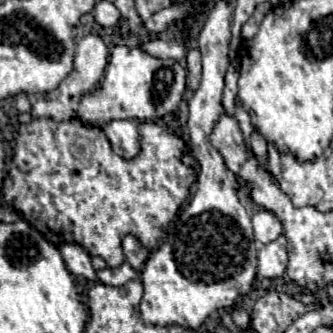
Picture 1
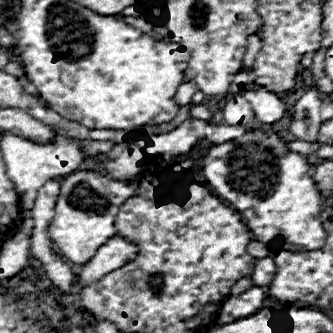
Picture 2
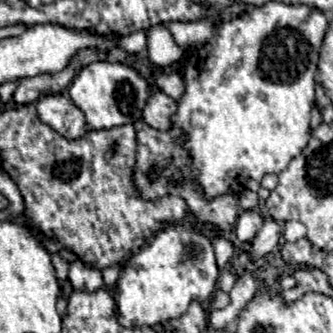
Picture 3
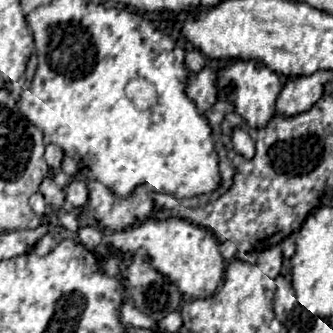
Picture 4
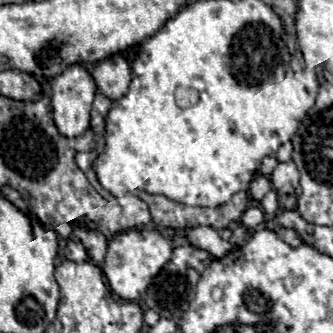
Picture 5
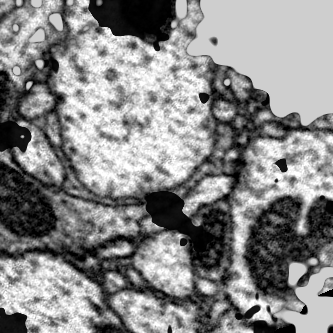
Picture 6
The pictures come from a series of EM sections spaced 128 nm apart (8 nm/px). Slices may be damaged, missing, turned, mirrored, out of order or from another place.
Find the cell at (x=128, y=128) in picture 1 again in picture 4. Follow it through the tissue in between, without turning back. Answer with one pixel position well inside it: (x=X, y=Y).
(x=299, y=95)

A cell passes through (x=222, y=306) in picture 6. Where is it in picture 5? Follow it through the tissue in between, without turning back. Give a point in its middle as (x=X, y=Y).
(x=166, y=328)

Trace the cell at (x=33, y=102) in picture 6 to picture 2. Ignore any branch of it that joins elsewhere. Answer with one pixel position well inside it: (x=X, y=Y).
(x=126, y=161)

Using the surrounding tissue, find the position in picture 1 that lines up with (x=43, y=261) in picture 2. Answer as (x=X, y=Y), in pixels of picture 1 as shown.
(x=88, y=53)

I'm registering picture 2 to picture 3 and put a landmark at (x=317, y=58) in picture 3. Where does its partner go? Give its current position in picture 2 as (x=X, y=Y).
(x=82, y=13)

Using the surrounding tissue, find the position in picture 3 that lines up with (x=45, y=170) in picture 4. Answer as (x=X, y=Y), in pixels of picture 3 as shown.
(x=284, y=196)

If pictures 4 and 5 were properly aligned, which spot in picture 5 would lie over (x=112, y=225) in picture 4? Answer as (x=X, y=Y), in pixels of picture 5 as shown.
(x=221, y=227)

